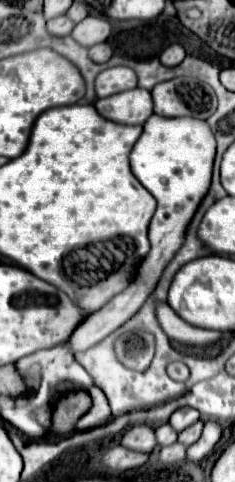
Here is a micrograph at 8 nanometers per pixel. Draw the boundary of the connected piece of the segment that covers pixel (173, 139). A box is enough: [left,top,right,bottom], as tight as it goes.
[68,114,216,354]

